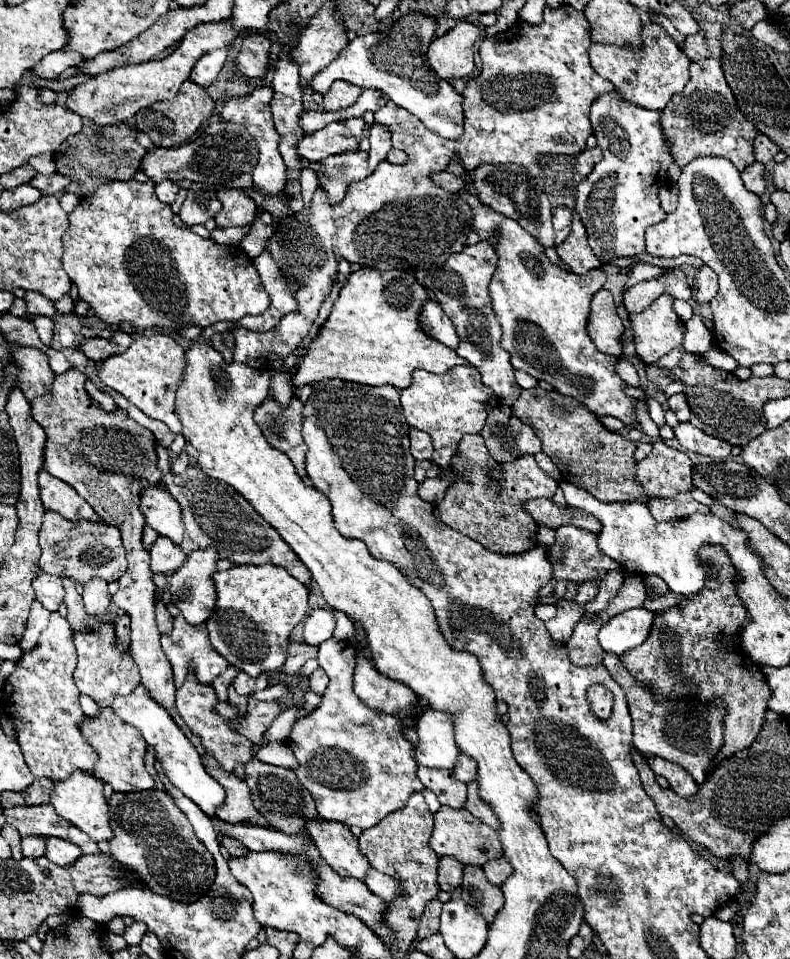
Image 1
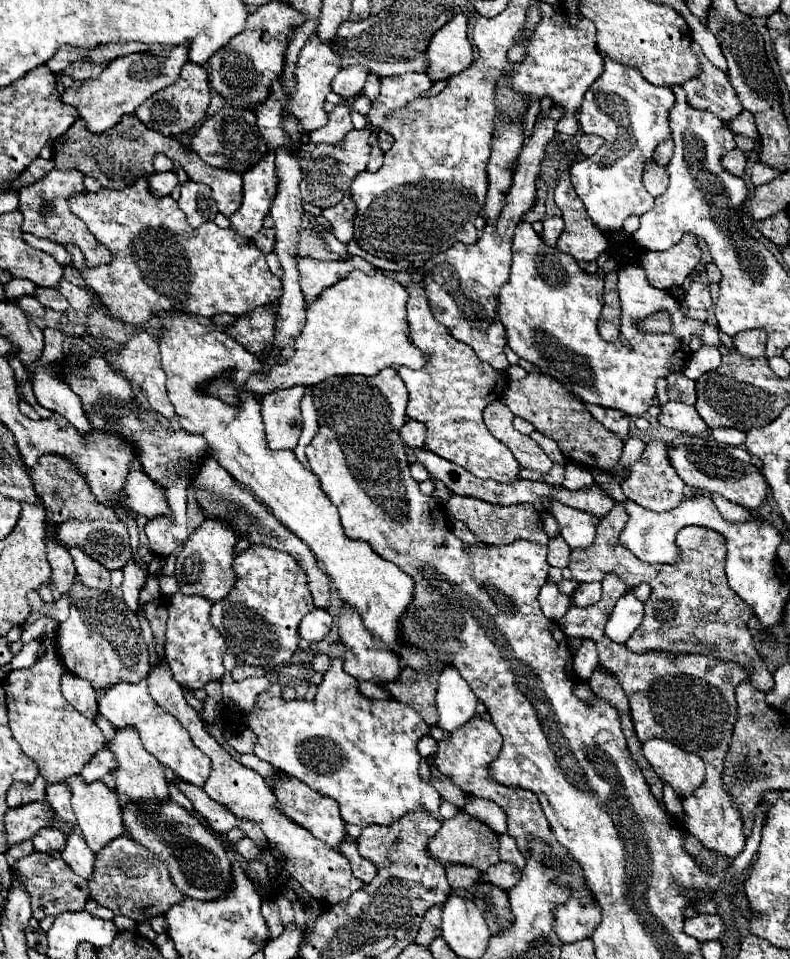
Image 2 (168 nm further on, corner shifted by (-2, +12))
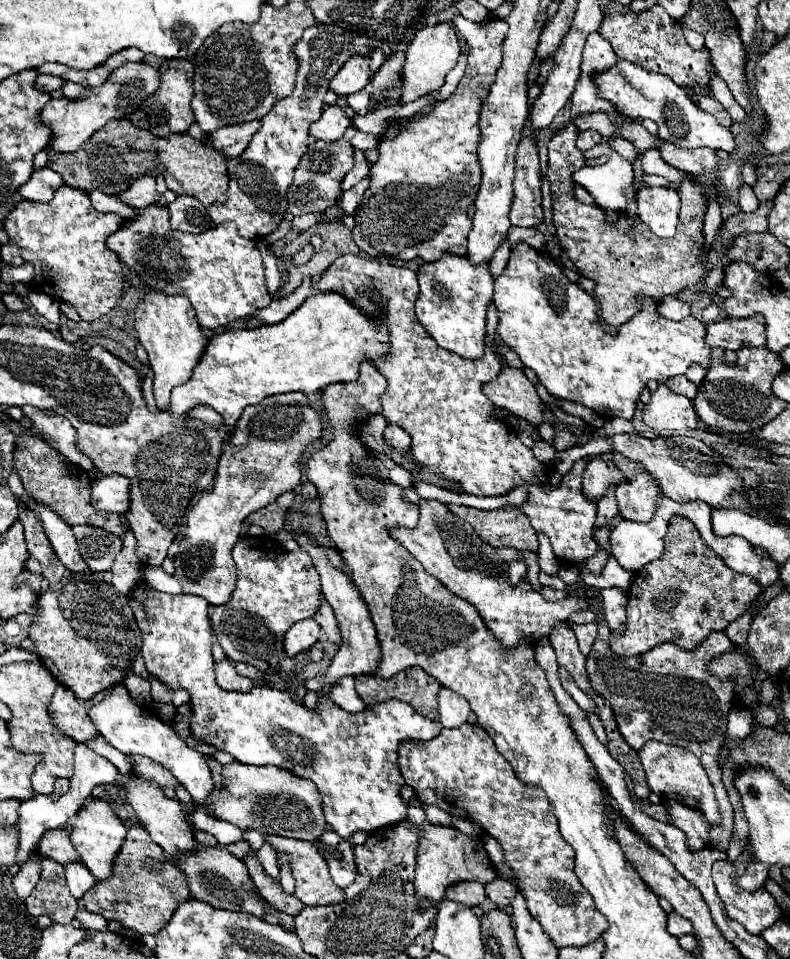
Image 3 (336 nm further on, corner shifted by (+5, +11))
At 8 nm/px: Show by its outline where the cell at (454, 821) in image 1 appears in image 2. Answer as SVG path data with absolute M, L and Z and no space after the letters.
M457 813L453 819L443 821L439 833L429 841L429 855L433 859L437 859L441 865L467 865L467 867L475 867L481 873L485 873L491 865L499 863L499 835L495 831L491 831L485 823L473 819L467 813Z

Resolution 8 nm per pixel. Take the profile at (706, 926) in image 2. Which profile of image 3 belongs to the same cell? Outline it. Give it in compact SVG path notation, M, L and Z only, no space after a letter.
M672 912L668 916L668 932L674 936L684 936L684 934L692 934L692 922L688 922L686 918L682 918L680 914Z

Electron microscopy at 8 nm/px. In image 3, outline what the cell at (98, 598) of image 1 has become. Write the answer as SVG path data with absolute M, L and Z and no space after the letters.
M36 502L34 506L36 514L40 516L42 520L42 526L44 526L44 532L56 552L56 556L60 558L60 562L74 574L88 574L88 564L82 560L80 552L78 552L78 546L76 546L76 538L70 530L70 526L60 520L56 514L52 514L52 510L48 510L48 506Z

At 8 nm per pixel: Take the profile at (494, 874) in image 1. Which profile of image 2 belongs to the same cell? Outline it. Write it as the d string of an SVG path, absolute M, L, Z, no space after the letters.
M499 863L499 865L493 865L491 869L487 869L485 873L485 879L491 883L491 885L497 885L505 891L509 891L511 887L515 887L521 879L521 873L513 867L513 865L507 865L507 863Z

